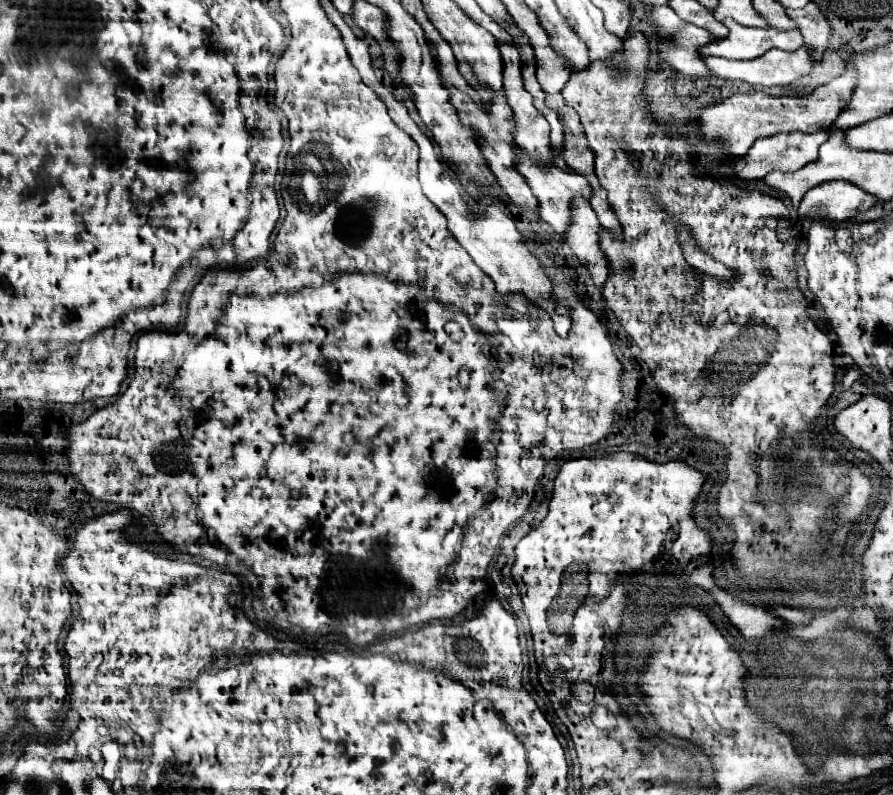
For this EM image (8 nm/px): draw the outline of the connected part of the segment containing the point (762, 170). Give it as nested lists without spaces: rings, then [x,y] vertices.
[[[789,133],[789,135],[773,135],[767,139],[757,139],[751,151],[745,157],[735,159],[737,175],[745,181],[763,179],[773,171],[799,171],[807,163],[817,159],[817,147],[827,139],[827,135],[807,135],[807,133]]]

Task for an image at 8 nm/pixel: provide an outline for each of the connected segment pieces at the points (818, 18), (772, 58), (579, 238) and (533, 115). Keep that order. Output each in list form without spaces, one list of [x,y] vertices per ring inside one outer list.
[[[809,3],[803,9],[787,9],[787,15],[797,23],[805,43],[815,47],[813,57],[817,61],[821,61],[821,57],[827,49],[827,41],[831,37],[831,25],[829,25],[829,19],[823,13],[823,9],[817,3]]]
[[[805,45],[801,47],[797,53],[787,53],[787,51],[779,51],[779,49],[771,49],[767,51],[767,55],[755,59],[755,61],[729,61],[729,59],[723,59],[723,57],[707,57],[707,65],[723,79],[729,79],[729,81],[743,81],[743,83],[749,83],[749,85],[763,85],[763,87],[773,87],[773,85],[779,85],[779,87],[785,87],[785,85],[791,85],[795,81],[799,81],[803,75],[809,73],[809,69],[817,63],[811,53],[811,49]]]
[[[581,195],[573,199],[571,213],[573,221],[567,229],[567,245],[573,249],[575,257],[587,267],[593,283],[597,287],[603,287],[609,277],[609,259],[599,245],[601,223],[591,205]]]
[[[503,43],[499,45],[499,49],[503,51],[503,61],[505,61],[505,69],[503,69],[503,83],[505,83],[505,95],[507,95],[507,103],[513,109],[513,117],[517,123],[517,131],[515,131],[515,141],[519,143],[521,149],[525,149],[529,155],[533,155],[535,159],[539,159],[539,163],[543,165],[551,165],[553,157],[551,157],[551,141],[549,141],[549,123],[547,119],[535,109],[531,95],[525,91],[523,87],[523,79],[521,79],[521,67],[523,61],[519,59],[519,51],[515,51],[515,45],[511,47],[503,47]]]

